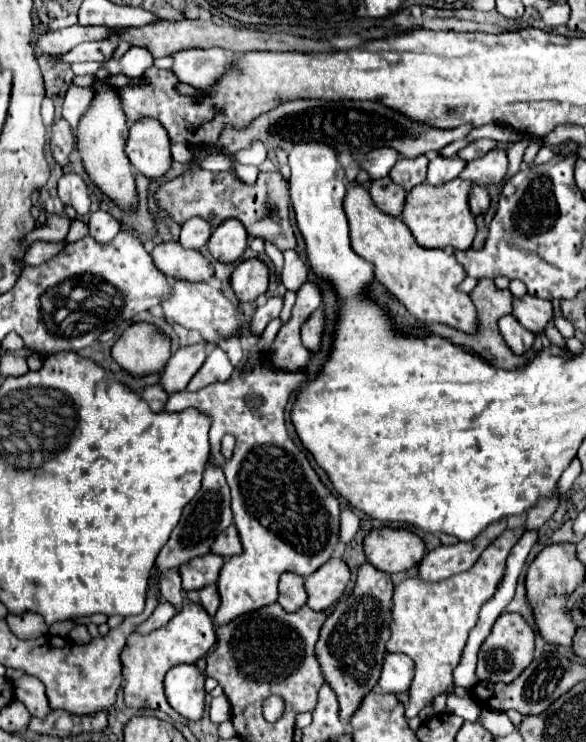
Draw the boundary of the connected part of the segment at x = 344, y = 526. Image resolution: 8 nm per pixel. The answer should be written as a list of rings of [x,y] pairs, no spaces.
[[[344,510],[340,514],[340,544],[348,544],[354,538],[354,534],[358,530],[358,524],[360,524],[360,520],[354,512]]]

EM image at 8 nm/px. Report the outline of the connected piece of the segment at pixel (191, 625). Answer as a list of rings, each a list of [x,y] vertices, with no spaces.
[[[186,604],[166,626],[140,636],[130,634],[126,640],[126,646],[120,654],[122,662],[122,678],[124,678],[124,704],[128,708],[150,708],[150,710],[162,710],[174,720],[180,720],[180,716],[170,708],[166,696],[164,696],[164,676],[170,668],[178,664],[196,664],[198,658],[206,656],[206,652],[214,646],[216,634],[212,618],[204,612],[200,604]]]

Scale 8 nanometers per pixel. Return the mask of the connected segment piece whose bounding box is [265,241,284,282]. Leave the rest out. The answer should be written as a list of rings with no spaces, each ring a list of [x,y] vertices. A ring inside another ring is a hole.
[[[265,241],[265,252],[267,256],[272,260],[275,267],[275,276],[278,282],[281,282],[281,272],[284,265],[284,257],[280,250],[276,248],[272,243]]]

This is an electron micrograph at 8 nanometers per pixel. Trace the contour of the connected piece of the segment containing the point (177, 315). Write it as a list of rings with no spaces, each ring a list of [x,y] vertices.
[[[174,280],[172,282],[174,286],[174,292],[172,296],[162,302],[162,308],[164,308],[164,314],[168,320],[172,322],[178,322],[180,326],[188,328],[188,330],[198,330],[200,336],[204,338],[204,342],[208,344],[218,344],[228,338],[232,338],[234,334],[238,334],[240,330],[240,306],[230,302],[220,290],[214,290],[212,286],[208,286],[206,282],[184,282],[184,280]]]

